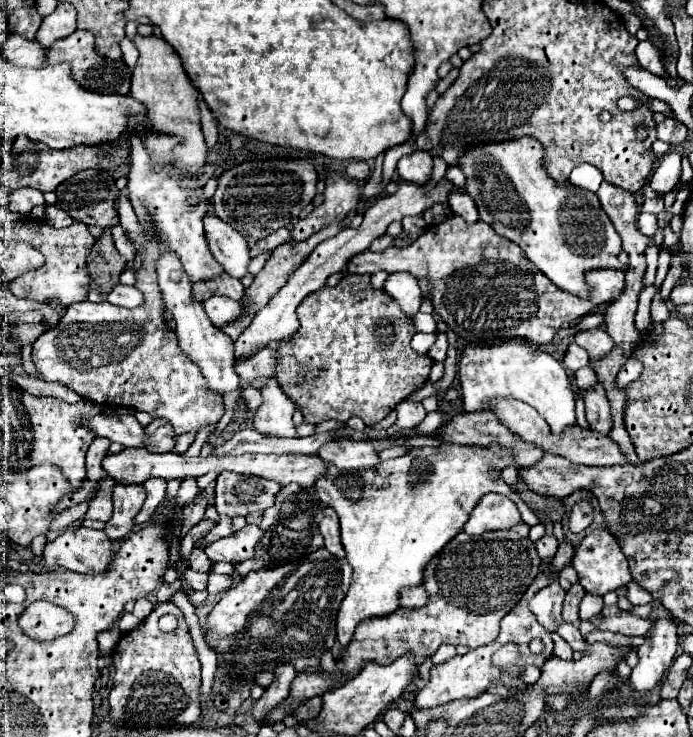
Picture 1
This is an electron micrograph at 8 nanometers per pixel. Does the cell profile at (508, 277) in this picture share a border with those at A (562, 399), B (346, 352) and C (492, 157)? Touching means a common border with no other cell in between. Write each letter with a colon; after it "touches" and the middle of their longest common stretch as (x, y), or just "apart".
A: touches (508, 339)
B: touches (358, 273)
C: touches (539, 269)

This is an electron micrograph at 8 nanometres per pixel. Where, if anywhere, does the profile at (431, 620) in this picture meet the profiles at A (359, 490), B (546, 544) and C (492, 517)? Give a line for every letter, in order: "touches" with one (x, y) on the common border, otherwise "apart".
A: touches (369, 618)
B: touches (537, 552)
C: touches (490, 530)

